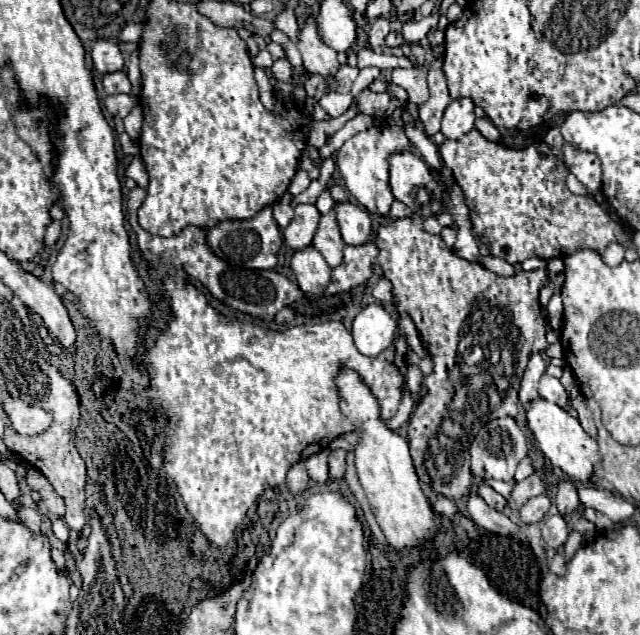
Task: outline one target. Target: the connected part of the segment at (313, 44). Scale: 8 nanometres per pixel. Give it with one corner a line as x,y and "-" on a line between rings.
308,18
306,24
300,28
298,34
298,50
302,54
304,60
304,68
310,74
318,74
322,78
332,78
338,68
340,62
336,58
336,52
328,46
324,46
324,42
320,42
320,36
316,34
316,24
314,18

